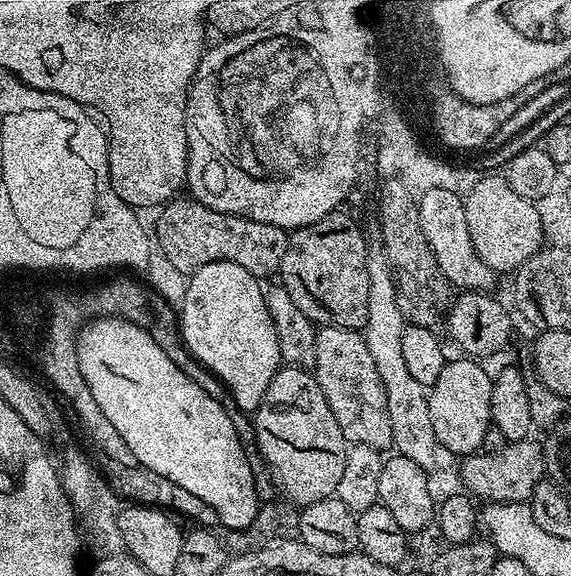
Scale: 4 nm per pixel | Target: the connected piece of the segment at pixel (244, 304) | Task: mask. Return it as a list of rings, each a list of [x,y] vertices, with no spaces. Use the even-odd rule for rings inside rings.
[[[208,262],[189,273],[187,280],[182,308],[180,304],[182,342],[194,359],[222,381],[235,406],[252,414],[282,364],[263,285],[236,262]]]

